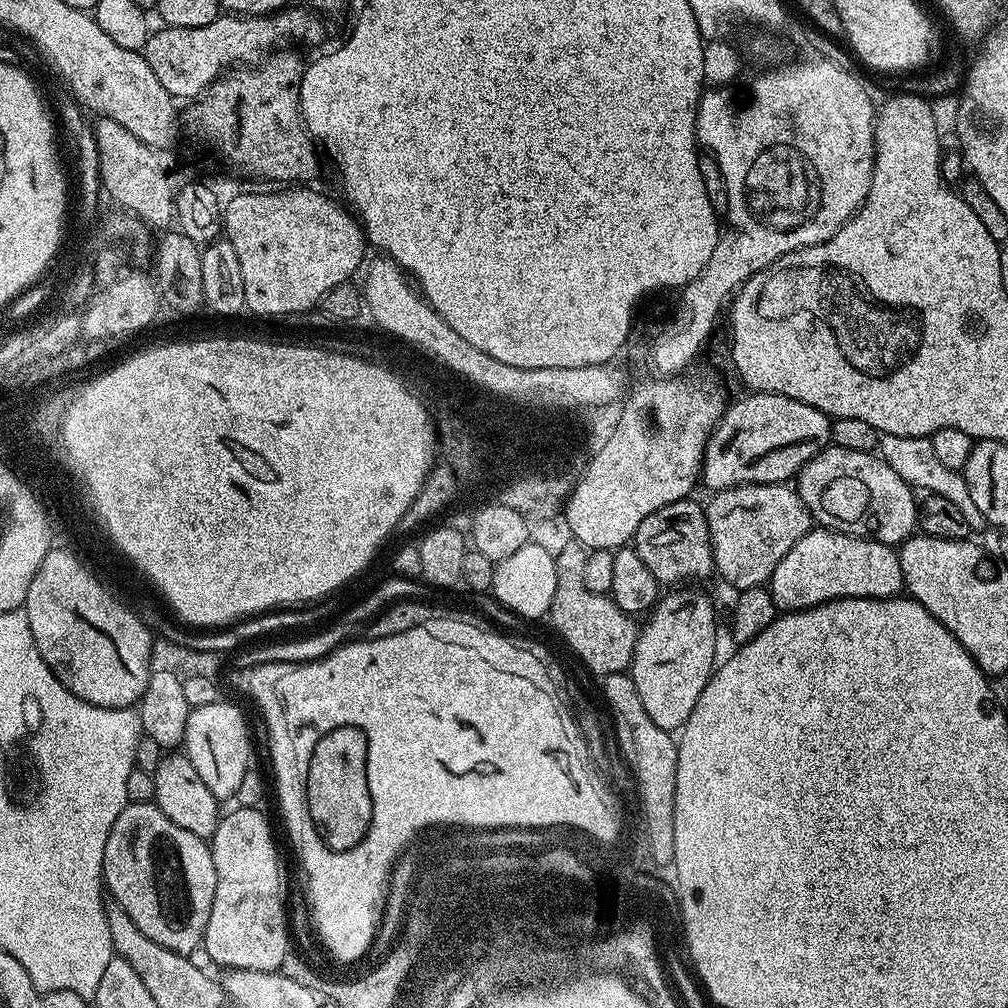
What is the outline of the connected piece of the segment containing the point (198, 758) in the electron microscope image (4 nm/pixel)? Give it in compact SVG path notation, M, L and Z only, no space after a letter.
M217 702L193 708L186 722L186 734L182 745L183 755L188 757L194 770L198 770L202 782L210 786L210 794L214 794L221 802L231 801L235 797L242 777L253 763L248 724L234 705L224 703Z

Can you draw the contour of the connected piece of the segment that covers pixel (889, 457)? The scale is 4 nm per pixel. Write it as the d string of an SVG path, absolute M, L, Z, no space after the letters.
M881 435L878 455L880 459L886 462L886 466L890 466L890 470L894 470L894 474L898 474L898 478L905 480L913 490L919 490L924 494L941 496L950 502L954 502L954 506L958 506L959 512L966 517L969 529L973 533L985 531L986 525L982 513L978 511L978 506L974 506L974 502L970 499L970 489L966 487L963 471L949 470L935 456L931 439L922 436Z

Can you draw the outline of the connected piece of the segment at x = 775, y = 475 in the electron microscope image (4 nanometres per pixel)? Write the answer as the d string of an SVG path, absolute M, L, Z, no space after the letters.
M752 392L744 394L741 400L736 400L727 405L724 409L724 417L716 424L716 429L712 432L712 436L708 439L708 445L704 451L704 470L702 473L703 487L712 488L713 493L721 492L727 488L733 488L739 484L782 484L791 481L806 466L806 462L813 460L820 452L829 447L832 438L832 420L822 410L818 410L814 406L806 406L806 402L798 402L794 398L786 398L782 394L774 394L773 392Z

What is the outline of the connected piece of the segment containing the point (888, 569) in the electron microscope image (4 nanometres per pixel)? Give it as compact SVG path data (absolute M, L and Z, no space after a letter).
M816 526L774 566L770 591L781 613L800 612L842 598L899 596L905 591L900 554L893 545Z

